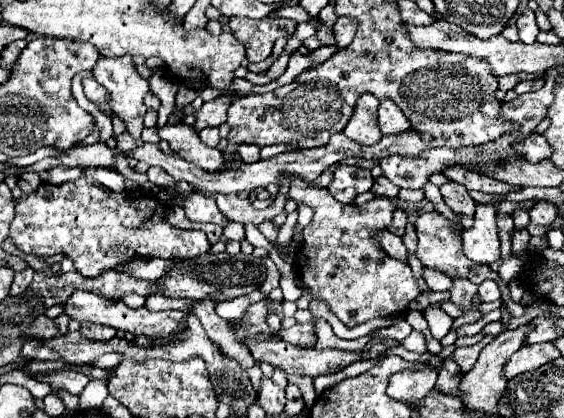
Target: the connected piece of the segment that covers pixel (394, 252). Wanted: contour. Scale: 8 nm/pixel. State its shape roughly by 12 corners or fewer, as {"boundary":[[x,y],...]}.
{"boundary":[[383,230],[379,238],[381,248],[389,256],[407,264],[407,248],[403,240]]}

